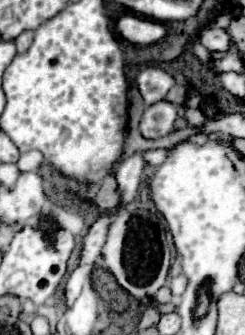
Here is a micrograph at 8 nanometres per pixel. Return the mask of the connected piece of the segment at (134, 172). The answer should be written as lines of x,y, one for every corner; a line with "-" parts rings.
134,154
130,158
126,158
120,168
116,170
114,178
118,182
118,192
122,194
120,196
120,206
122,208
128,208
136,194
138,194
138,186
140,186
140,178
142,178
142,170
144,170
144,160
142,160
142,154

